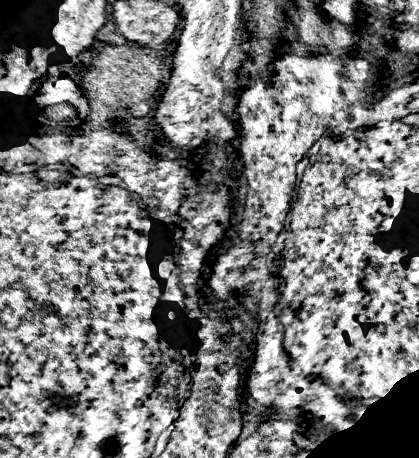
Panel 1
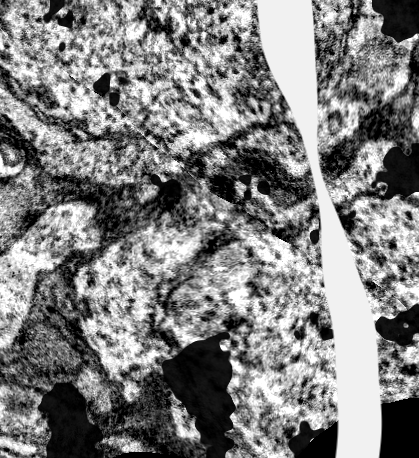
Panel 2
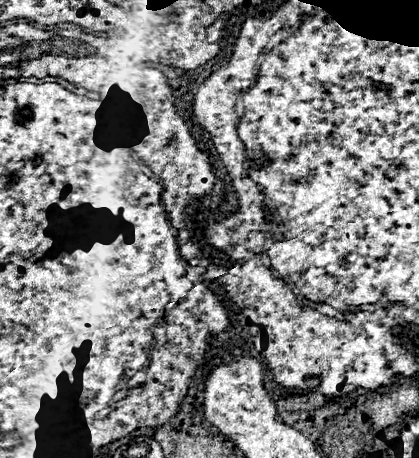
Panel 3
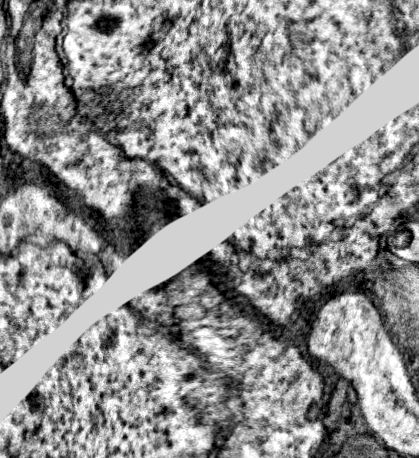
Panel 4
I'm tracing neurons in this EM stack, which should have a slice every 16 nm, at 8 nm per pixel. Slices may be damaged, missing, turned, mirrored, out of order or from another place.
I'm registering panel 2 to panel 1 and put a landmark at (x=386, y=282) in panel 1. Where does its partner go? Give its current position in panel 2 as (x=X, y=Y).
(x=409, y=298)

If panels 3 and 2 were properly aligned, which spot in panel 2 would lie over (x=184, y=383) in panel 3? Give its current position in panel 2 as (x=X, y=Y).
(x=82, y=179)

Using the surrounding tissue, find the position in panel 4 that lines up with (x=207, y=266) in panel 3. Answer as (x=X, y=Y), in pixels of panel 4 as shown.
(x=238, y=272)

